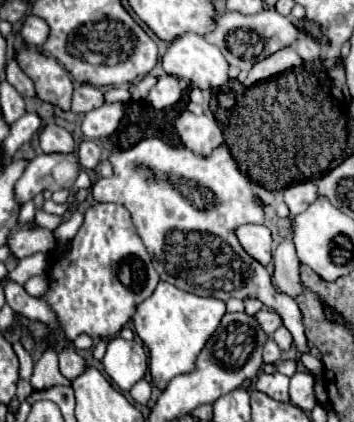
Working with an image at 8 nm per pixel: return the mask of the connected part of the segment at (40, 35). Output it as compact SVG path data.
M25 16L21 26L21 38L27 46L41 46L49 36L49 26L39 16Z

